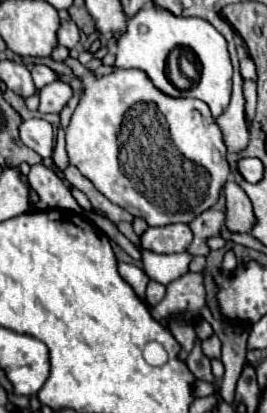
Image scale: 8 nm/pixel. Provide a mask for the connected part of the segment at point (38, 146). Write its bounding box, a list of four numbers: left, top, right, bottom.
[20,119,54,159]

